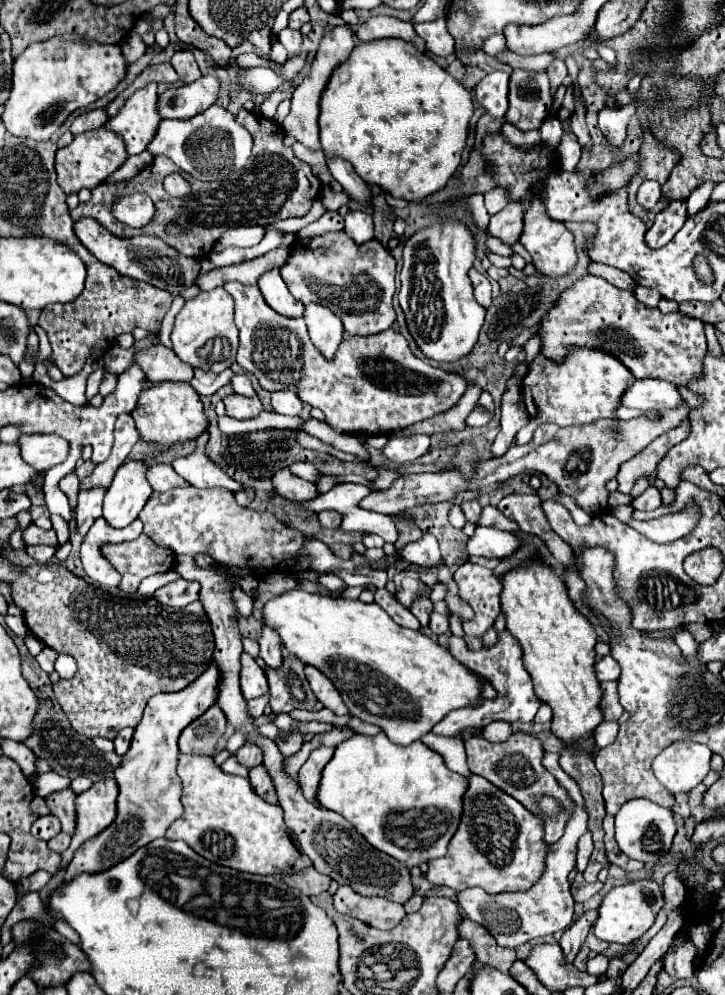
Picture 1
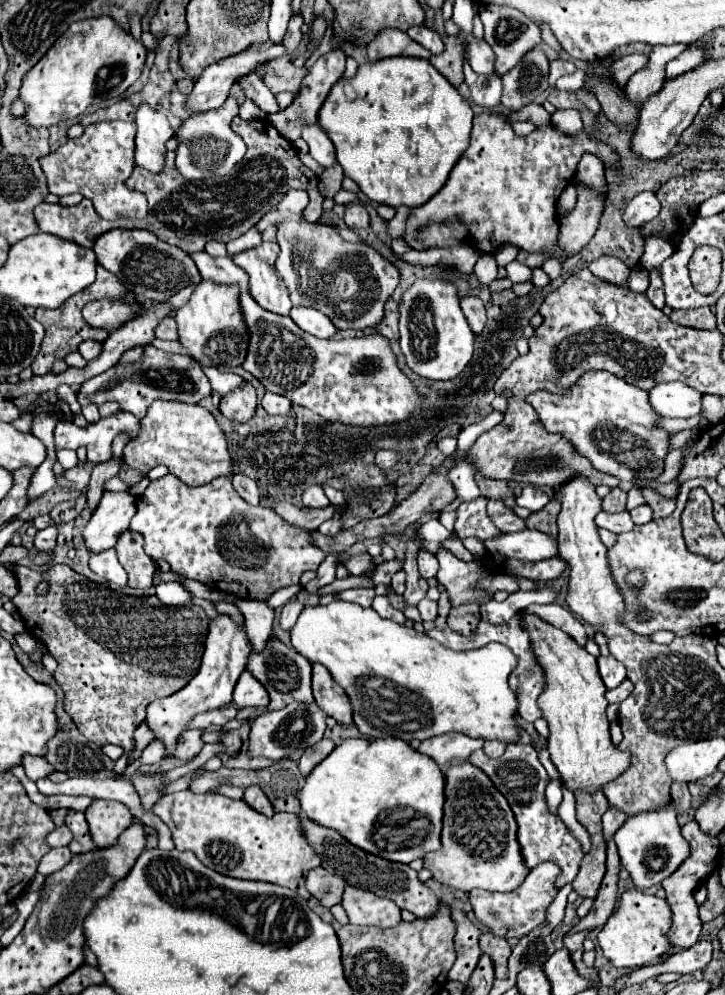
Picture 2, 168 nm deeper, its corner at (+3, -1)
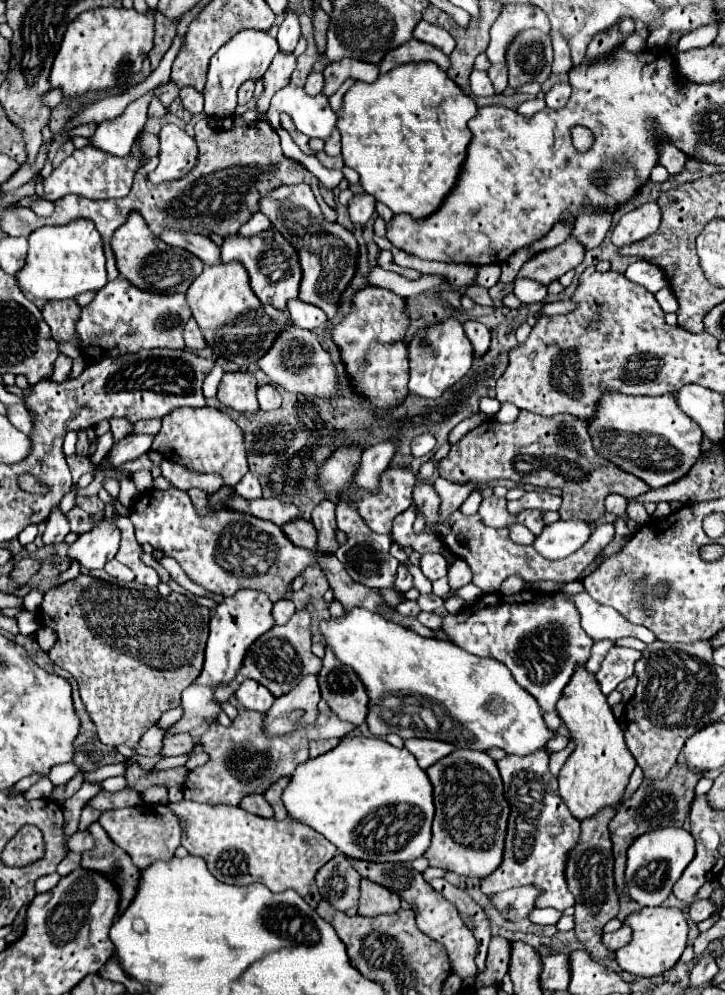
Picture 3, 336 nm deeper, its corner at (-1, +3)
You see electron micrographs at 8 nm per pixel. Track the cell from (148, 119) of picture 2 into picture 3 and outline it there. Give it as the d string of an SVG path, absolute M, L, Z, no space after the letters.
M166 123L160 129L160 153L158 153L158 167L148 175L152 183L162 183L162 181L174 181L180 179L196 165L198 159L198 149L196 141L186 135L180 127Z

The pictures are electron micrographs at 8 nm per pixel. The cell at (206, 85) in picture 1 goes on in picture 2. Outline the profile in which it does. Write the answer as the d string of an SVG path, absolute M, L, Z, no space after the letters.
M274 45L264 51L246 49L238 55L230 55L226 59L220 59L212 65L208 65L202 73L202 77L196 81L192 95L188 97L188 105L196 111L212 111L220 109L230 93L230 87L238 83L242 77L256 73L258 67L264 63L280 57L284 53L282 47Z

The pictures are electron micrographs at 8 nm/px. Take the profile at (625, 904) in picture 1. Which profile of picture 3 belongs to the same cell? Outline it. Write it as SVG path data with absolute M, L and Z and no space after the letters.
M644 907L636 913L630 913L624 919L624 925L630 925L634 935L628 945L616 951L616 961L624 971L630 971L634 975L654 977L658 973L672 969L686 947L688 923L684 913L676 907Z

